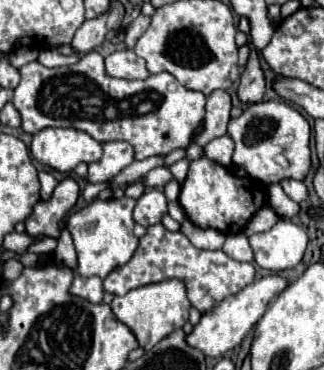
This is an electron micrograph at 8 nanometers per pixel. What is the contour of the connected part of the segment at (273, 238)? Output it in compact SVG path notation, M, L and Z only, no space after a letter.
M289 219L277 221L269 231L249 235L255 263L269 271L295 267L307 249L307 233Z

